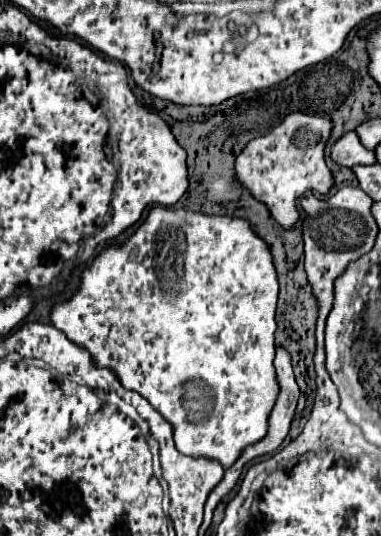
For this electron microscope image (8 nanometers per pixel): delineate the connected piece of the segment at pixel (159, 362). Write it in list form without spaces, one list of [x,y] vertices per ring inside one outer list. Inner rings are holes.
[[[155,207],[149,211],[147,219],[139,225],[137,233],[127,239],[125,245],[121,247],[109,247],[101,251],[101,255],[93,261],[91,267],[87,267],[81,275],[81,289],[63,303],[57,303],[51,311],[51,321],[57,329],[61,329],[73,343],[83,345],[89,349],[93,355],[95,363],[99,367],[109,367],[117,373],[121,383],[127,389],[133,389],[141,393],[175,429],[175,445],[181,453],[191,455],[191,457],[209,457],[221,461],[221,465],[227,469],[237,461],[241,451],[263,439],[267,433],[267,417],[269,409],[273,409],[273,401],[277,397],[277,381],[275,381],[275,305],[277,305],[277,293],[279,293],[279,283],[277,283],[277,273],[273,267],[273,259],[269,253],[269,247],[265,245],[263,239],[259,239],[249,223],[245,219],[235,219],[235,217],[211,217],[203,213],[193,213],[193,211],[177,211],[177,209],[163,209]]]

